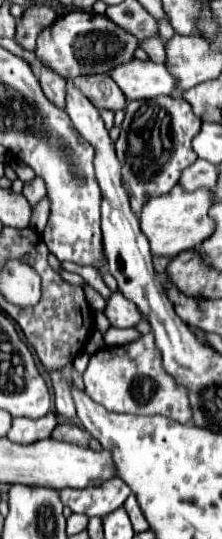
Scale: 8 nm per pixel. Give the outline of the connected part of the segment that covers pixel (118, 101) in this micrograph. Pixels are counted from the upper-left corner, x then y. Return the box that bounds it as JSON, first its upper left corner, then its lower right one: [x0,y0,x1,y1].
[74,75,126,111]

